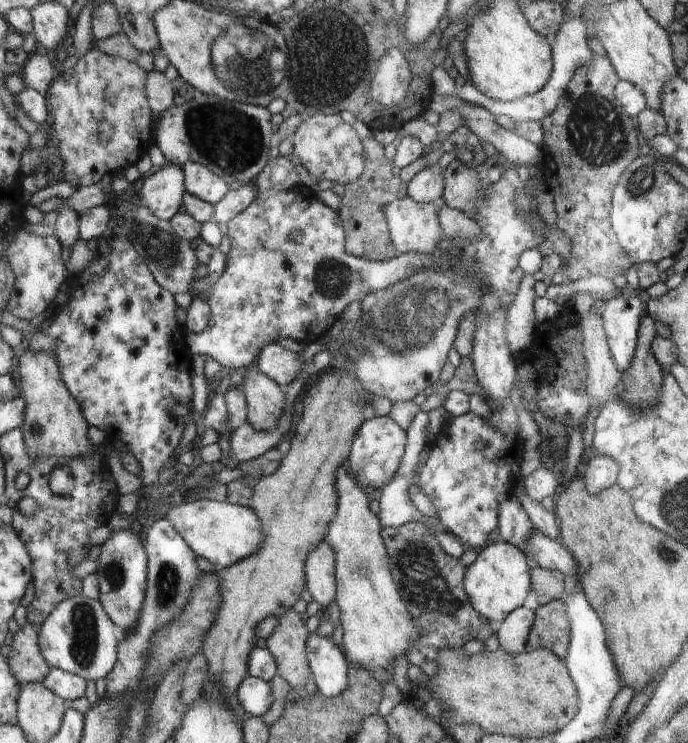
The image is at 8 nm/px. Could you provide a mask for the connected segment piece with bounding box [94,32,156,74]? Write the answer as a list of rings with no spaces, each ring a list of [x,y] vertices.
[[[123,32],[100,41],[94,41],[94,47],[103,54],[138,64],[139,68],[142,68],[147,74],[155,69],[156,65],[153,64],[153,56],[139,52],[130,44]]]

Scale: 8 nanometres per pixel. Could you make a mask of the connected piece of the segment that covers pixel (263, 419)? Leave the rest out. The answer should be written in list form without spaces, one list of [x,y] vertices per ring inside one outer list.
[[[256,366],[246,368],[236,378],[247,403],[246,421],[260,431],[274,429],[285,407],[283,389]]]

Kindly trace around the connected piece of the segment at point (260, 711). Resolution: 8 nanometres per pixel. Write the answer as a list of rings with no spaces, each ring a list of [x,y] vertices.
[[[251,675],[242,680],[237,696],[241,708],[249,717],[262,717],[274,703],[271,682]]]

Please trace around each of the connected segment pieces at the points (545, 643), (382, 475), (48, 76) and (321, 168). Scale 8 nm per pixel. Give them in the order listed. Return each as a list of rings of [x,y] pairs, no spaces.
[[[557,599],[536,608],[525,648],[542,648],[563,660],[567,654],[570,634],[570,624],[563,600]]]
[[[370,415],[358,428],[351,445],[348,462],[352,476],[364,486],[382,489],[393,480],[404,455],[406,442],[406,432],[390,416],[376,418]]]
[[[55,50],[48,54],[36,54],[33,52],[23,65],[23,80],[26,87],[40,92],[46,98],[49,97],[50,86],[57,76],[54,56],[56,56]]]
[[[317,113],[304,119],[291,137],[295,160],[304,165],[316,180],[330,180],[343,185],[355,182],[365,171],[363,144],[338,113]]]

